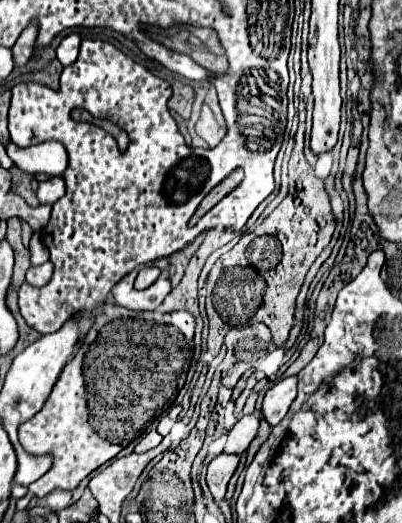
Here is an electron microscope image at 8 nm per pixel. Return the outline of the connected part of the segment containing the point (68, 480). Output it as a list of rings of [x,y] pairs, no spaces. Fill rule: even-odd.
[[[72,359],[62,369],[42,411],[22,423],[22,427],[18,429],[18,437],[26,453],[52,457],[50,471],[28,485],[28,489],[36,497],[44,497],[54,489],[78,487],[78,483],[86,475],[118,455],[118,447],[114,447],[114,443],[106,443],[106,439],[98,439],[98,435],[90,431],[90,423],[86,423],[86,379],[82,375],[82,359]]]

